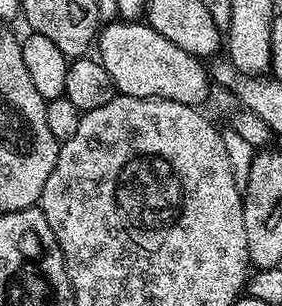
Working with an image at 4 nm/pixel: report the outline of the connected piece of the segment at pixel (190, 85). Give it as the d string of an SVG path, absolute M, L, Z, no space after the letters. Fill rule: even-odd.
M117 19L105 23L98 33L98 48L99 44L99 62L106 66L106 74L114 78L119 95L169 100L193 106L203 105L203 100L208 96L210 72L205 61L199 56L186 54L182 46L174 46L174 42L162 38L162 34L146 22Z

